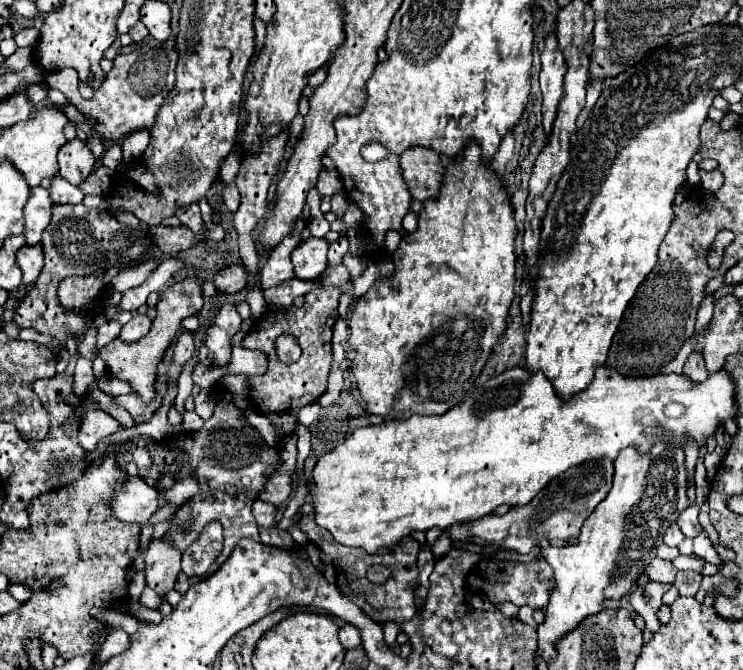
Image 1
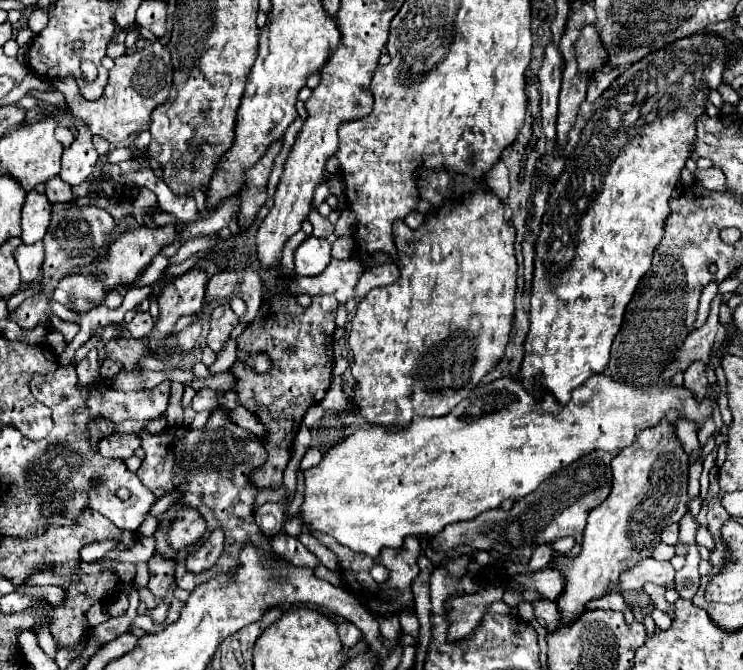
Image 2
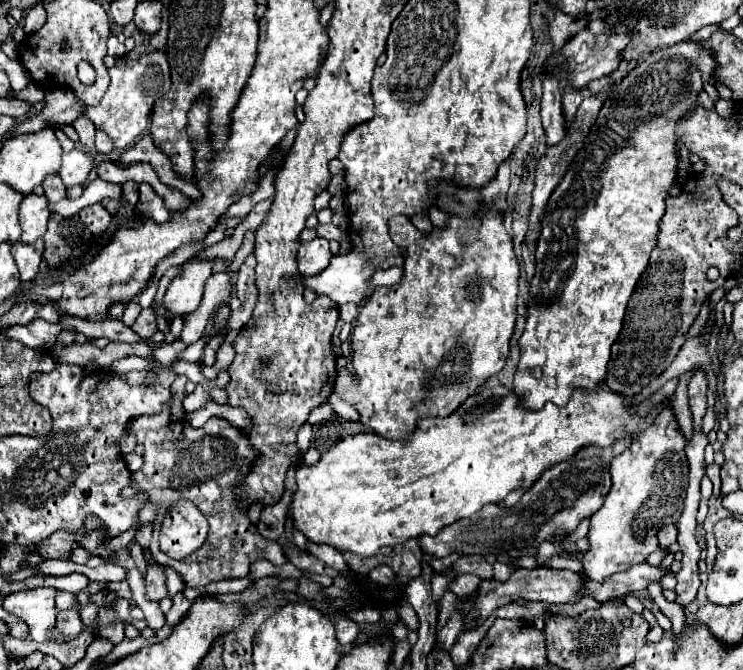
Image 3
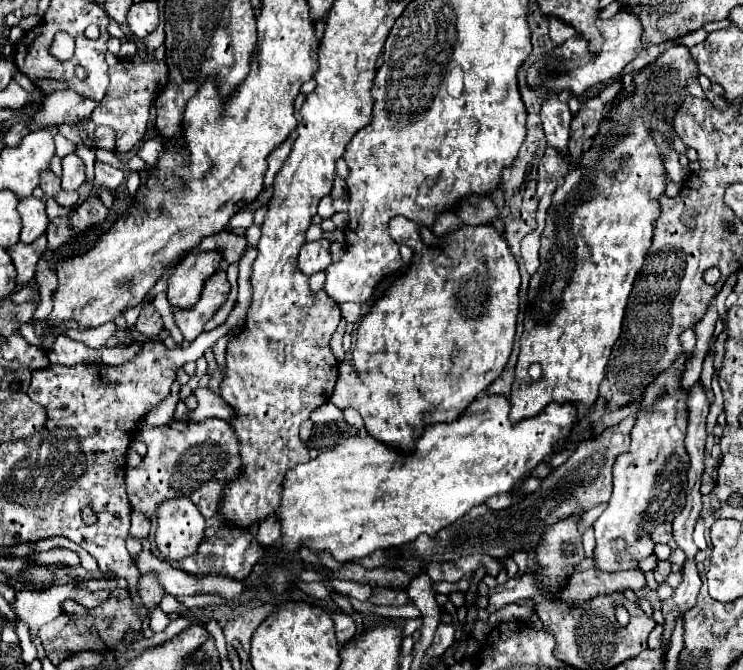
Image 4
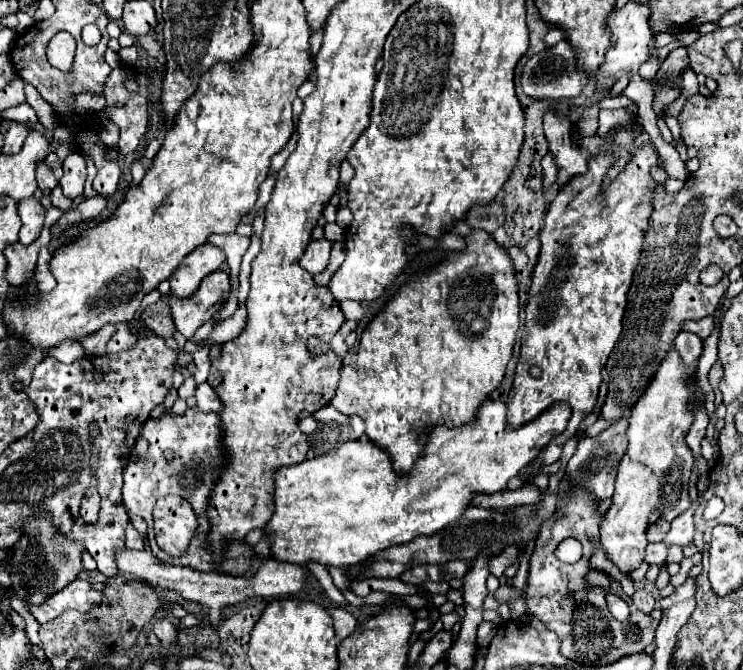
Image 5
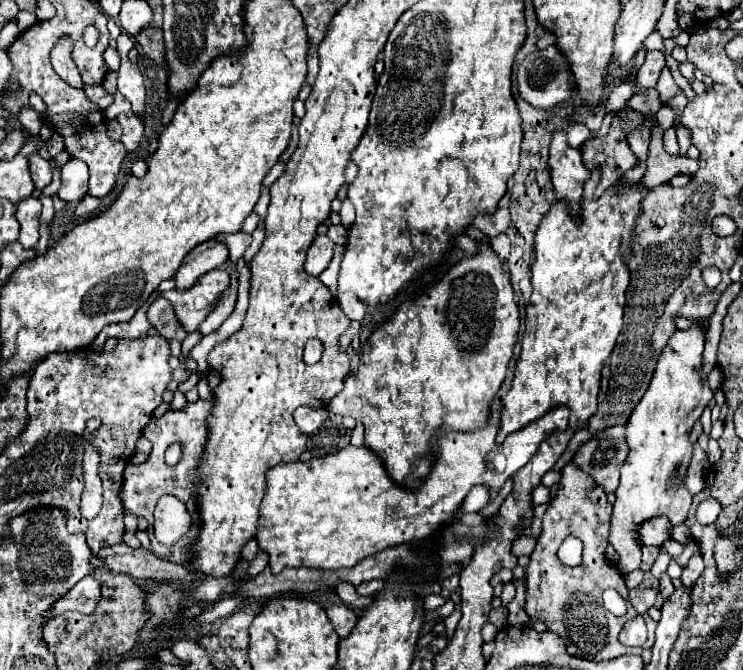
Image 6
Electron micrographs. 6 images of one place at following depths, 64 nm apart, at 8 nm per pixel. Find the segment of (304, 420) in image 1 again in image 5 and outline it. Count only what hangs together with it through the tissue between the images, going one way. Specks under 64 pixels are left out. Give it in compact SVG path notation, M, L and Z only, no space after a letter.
M324 406L324 408L318 410L314 416L316 416L318 422L338 422L338 424L348 424L350 422L348 416L340 414L340 412L338 412L336 408L332 408L332 406Z

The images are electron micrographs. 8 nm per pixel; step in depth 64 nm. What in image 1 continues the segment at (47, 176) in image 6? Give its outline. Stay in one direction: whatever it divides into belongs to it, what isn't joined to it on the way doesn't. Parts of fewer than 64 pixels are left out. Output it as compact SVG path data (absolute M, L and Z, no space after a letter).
M62 176L52 178L52 186L48 192L50 192L50 198L54 204L72 204L74 206L84 200L84 194L76 186L68 184Z

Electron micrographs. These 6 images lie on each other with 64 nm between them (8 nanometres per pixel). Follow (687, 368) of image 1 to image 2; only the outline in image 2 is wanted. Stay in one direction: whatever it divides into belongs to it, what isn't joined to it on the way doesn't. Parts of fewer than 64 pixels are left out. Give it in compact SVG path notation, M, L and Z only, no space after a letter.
M692 362L690 368L684 372L684 386L696 396L696 400L702 400L708 392L708 382L704 374L704 364L702 362Z

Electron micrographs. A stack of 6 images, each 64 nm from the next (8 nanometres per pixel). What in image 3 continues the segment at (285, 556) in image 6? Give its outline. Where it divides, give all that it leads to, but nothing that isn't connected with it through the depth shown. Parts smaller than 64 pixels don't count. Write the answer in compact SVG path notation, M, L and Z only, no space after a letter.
M504 386L484 388L470 396L452 416L420 420L410 440L392 442L376 436L374 432L356 434L326 450L318 464L300 466L296 470L296 492L292 496L288 516L292 518L294 528L300 530L308 542L328 544L338 552L346 550L358 556L374 556L384 546L398 546L422 534L436 536L440 528L472 516L484 504L504 502L512 490L530 488L544 470L570 460L570 456L586 444L606 448L626 434L634 438L640 428L652 424L654 416L656 410L646 418L638 418L634 410L622 404L622 396L604 392L602 386L590 392L576 390L570 404L564 408L546 404L540 412L528 412L520 404L518 396L506 392Z

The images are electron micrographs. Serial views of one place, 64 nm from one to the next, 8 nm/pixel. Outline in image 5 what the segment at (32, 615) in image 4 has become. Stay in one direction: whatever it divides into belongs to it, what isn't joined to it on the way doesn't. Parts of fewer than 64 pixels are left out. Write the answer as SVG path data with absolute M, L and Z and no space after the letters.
M78 578L70 586L66 586L64 590L52 594L44 604L30 606L26 602L26 608L30 610L30 614L40 624L46 624L46 622L54 620L56 616L60 616L68 608L78 610L78 612L90 612L100 602L102 602L102 592L94 590L94 586L88 580L80 580Z

